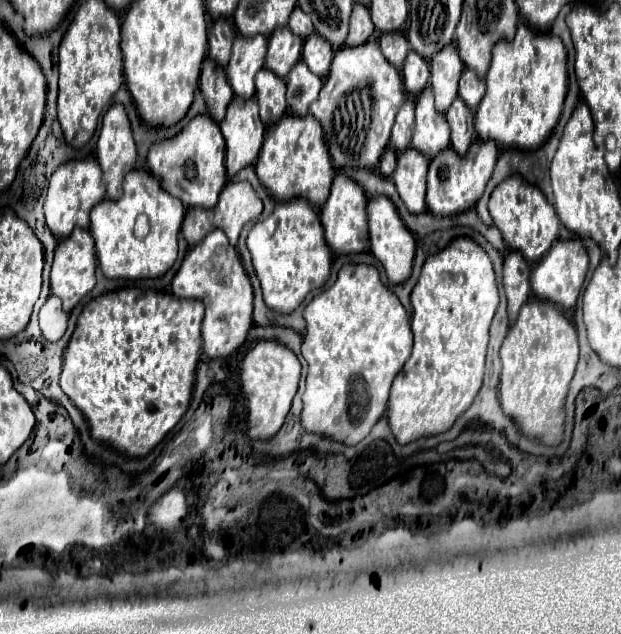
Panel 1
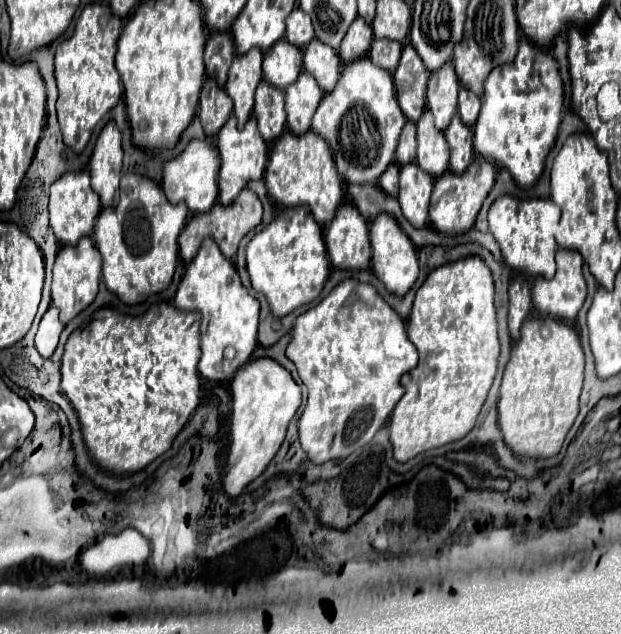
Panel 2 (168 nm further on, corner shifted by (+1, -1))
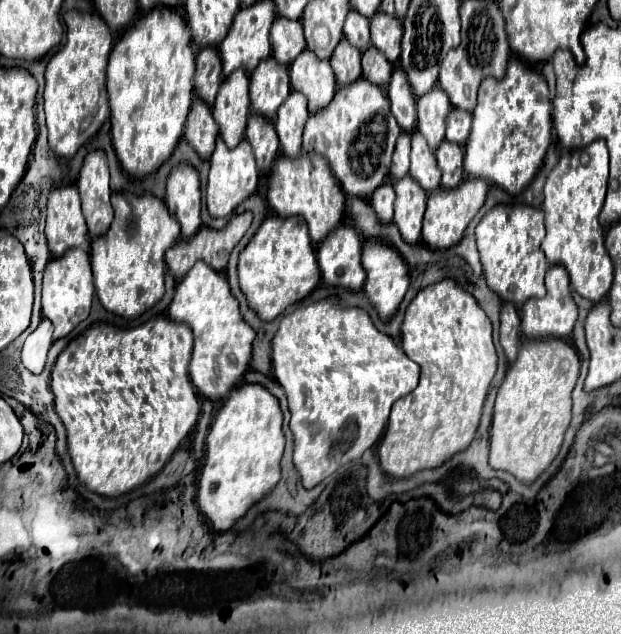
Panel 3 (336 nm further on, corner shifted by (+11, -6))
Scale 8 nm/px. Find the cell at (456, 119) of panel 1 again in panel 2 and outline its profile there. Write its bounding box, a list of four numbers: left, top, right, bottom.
[444,115,474,173]

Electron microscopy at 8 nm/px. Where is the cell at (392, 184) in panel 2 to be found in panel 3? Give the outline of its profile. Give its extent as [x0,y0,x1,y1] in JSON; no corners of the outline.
[370,182,394,222]

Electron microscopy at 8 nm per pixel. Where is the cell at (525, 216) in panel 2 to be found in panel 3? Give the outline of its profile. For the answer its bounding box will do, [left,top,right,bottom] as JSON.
[476,204,548,306]

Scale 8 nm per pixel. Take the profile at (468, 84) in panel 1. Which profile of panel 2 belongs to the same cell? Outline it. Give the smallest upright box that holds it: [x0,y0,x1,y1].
[458,89,480,127]

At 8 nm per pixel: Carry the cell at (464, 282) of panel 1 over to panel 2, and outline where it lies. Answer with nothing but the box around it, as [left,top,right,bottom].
[388,257,500,463]

